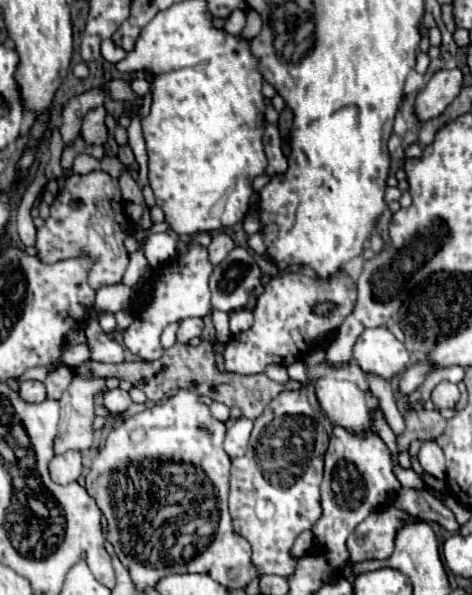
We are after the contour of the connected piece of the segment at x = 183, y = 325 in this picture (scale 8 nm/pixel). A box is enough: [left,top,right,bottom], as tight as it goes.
[177,319,203,343]

